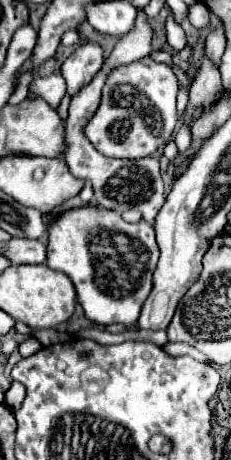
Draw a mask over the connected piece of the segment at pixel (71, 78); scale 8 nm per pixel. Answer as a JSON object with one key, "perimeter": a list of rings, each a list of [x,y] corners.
{"perimeter":[[[87,42],[61,64],[61,74],[67,82],[67,94],[73,96],[73,92],[79,92],[93,76],[101,70],[103,64],[103,48],[97,42]]]}

